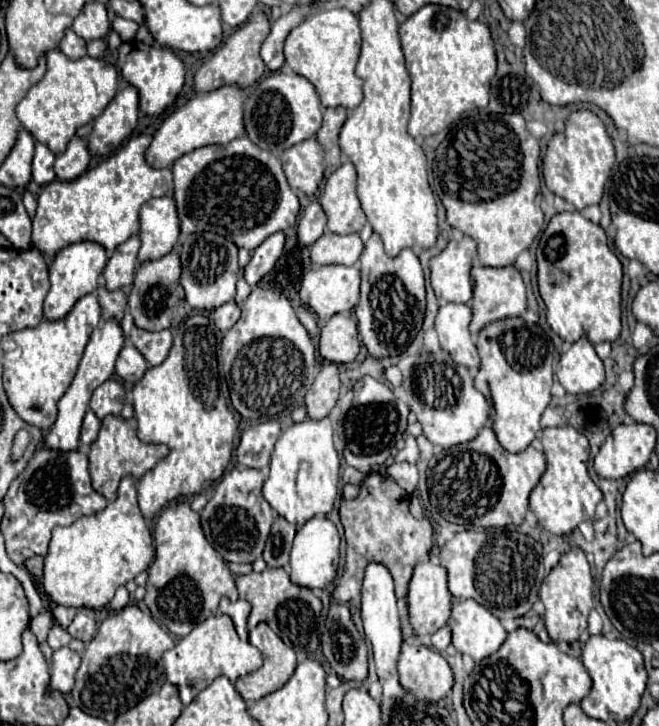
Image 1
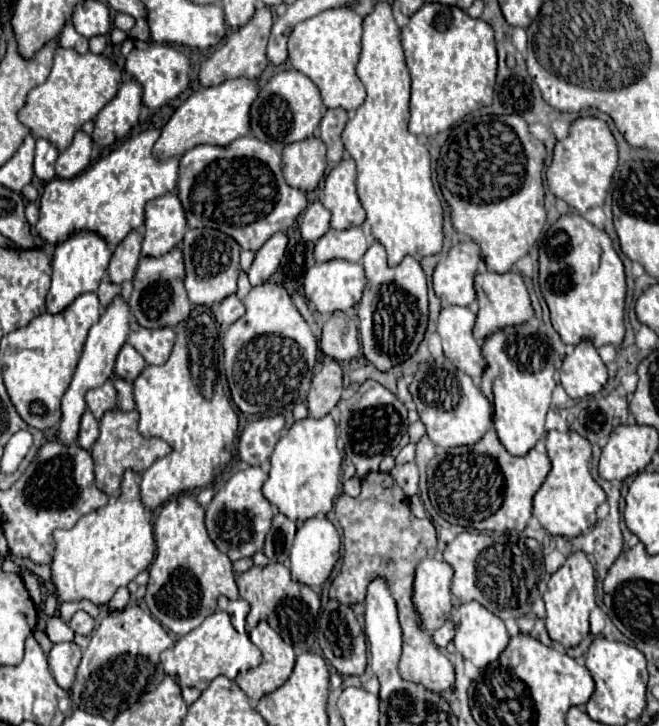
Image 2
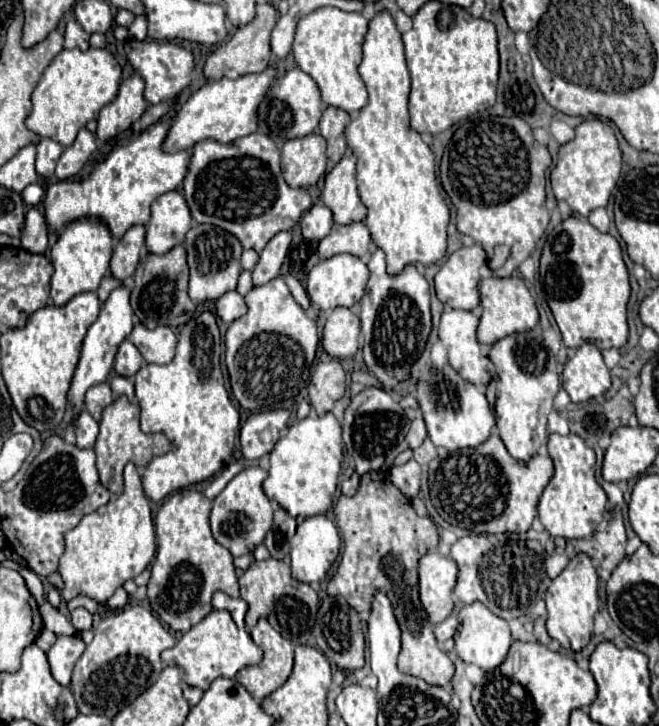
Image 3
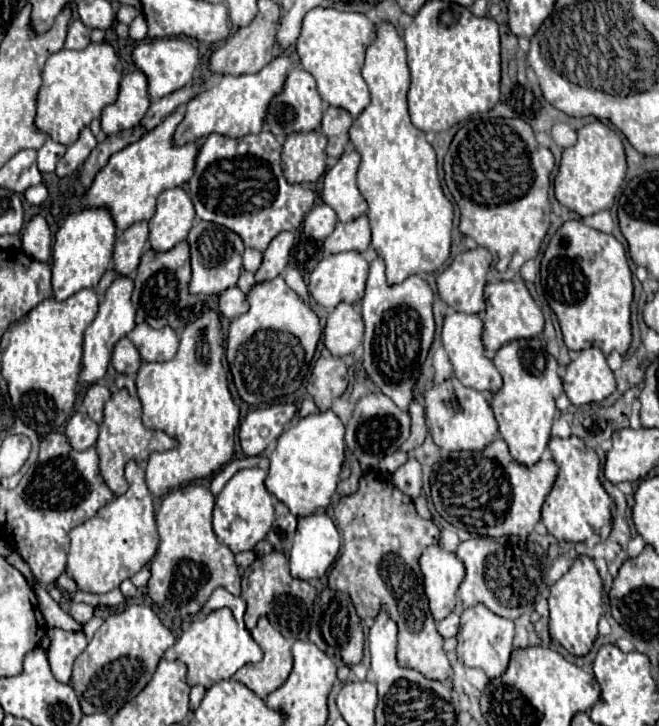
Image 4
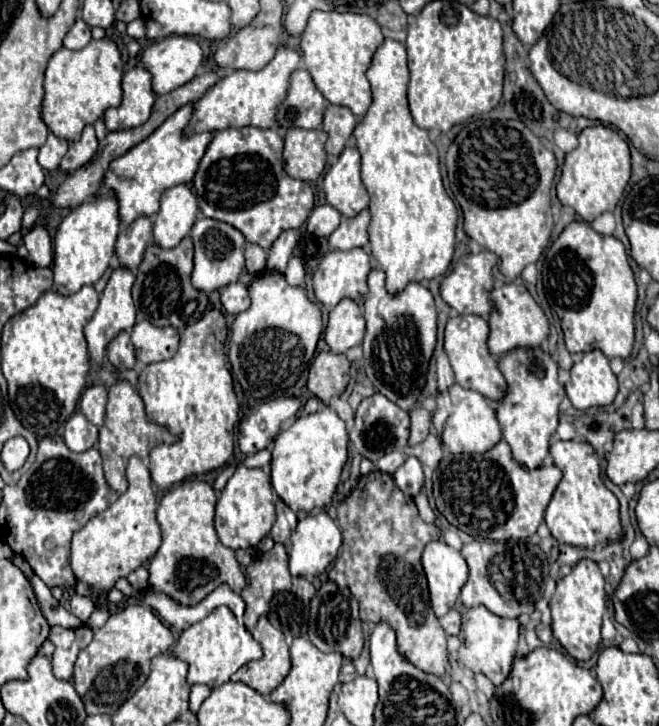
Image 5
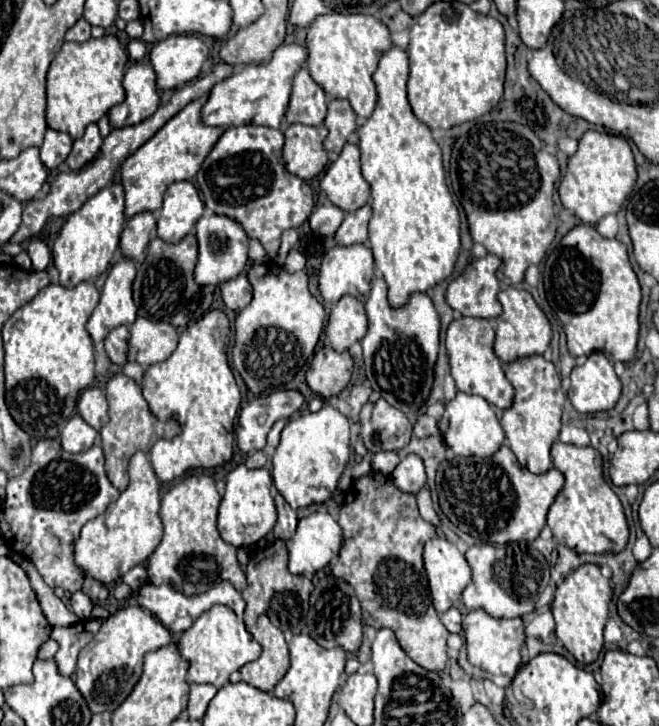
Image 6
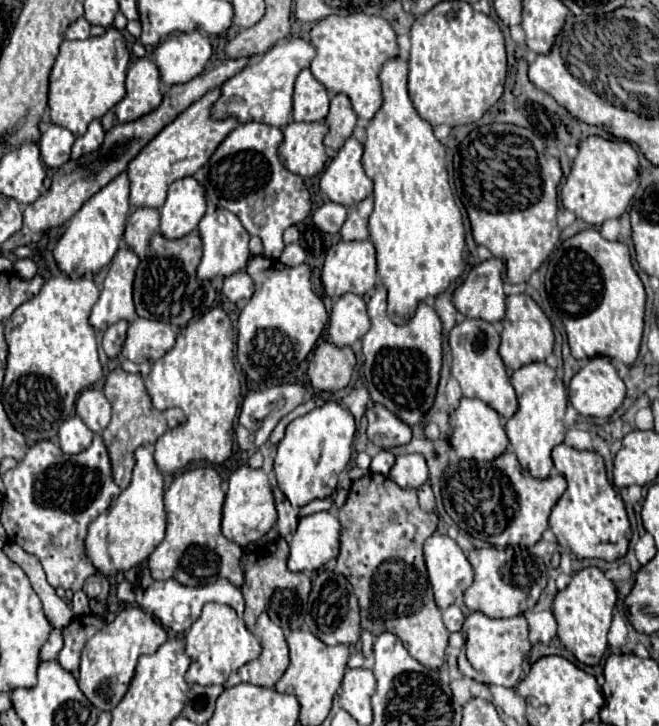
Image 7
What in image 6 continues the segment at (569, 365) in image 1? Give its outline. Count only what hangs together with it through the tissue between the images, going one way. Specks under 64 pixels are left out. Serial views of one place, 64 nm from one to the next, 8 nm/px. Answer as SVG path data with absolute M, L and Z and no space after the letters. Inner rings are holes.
M602 352L588 354L588 360L576 366L570 378L572 386L568 398L578 412L610 410L620 398L622 384L614 374L612 362Z

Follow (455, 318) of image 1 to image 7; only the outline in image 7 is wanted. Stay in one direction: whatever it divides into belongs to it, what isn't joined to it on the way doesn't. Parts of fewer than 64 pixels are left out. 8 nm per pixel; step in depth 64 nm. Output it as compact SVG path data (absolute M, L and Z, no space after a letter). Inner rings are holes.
M466 318L464 322L458 322L448 336L448 344L452 350L452 376L458 380L462 394L468 398L480 398L488 406L492 406L500 416L510 418L516 408L516 394L510 384L510 378L506 374L506 366L502 364L502 358L498 356L498 344L500 344L500 334L494 328L494 324L486 320L470 320Z

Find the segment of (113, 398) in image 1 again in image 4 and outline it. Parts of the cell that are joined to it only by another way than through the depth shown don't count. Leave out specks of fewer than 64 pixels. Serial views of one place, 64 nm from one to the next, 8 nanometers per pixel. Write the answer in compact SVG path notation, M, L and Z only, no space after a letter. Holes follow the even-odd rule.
M92 384L92 386L86 390L82 404L84 404L88 416L90 416L96 424L102 422L102 410L104 410L104 404L106 404L110 398L112 398L112 392L110 392L108 386Z

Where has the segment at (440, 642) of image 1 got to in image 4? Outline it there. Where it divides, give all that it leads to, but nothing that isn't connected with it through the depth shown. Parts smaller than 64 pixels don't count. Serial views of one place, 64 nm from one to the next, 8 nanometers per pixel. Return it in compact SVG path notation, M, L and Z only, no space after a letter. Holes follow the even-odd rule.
M452 612L450 616L446 616L444 620L440 620L440 622L436 624L436 628L438 628L438 632L440 632L440 636L442 636L442 638L456 636L458 626L460 626L460 616L458 616L456 612Z

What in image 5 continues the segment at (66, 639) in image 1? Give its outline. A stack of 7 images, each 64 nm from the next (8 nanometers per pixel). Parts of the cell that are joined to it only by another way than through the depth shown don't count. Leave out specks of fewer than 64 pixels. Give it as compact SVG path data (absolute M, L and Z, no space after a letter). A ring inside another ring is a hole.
M34 576L30 582L32 582L32 588L36 592L40 610L42 610L42 614L48 620L50 626L58 624L62 628L80 628L82 622L74 614L70 614L68 610L64 610L64 606L60 606L60 602L52 596L50 588L38 576Z

